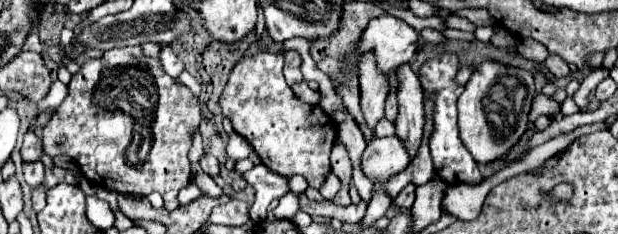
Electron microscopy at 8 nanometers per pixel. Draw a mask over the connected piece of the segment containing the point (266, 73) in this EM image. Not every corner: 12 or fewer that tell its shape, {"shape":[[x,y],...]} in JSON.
{"shape":[[284,57],[234,65],[220,97],[262,163],[320,189],[336,125]]}

